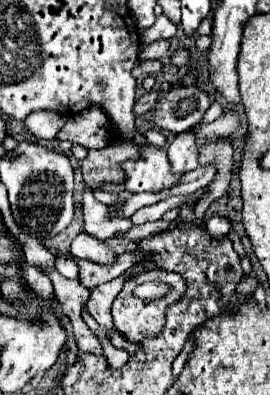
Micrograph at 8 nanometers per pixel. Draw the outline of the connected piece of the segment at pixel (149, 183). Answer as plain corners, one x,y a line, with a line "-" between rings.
143,145
141,147
141,157
137,161
125,161
123,169
127,173
125,185
103,185
101,189
119,193
119,191
133,191
133,193
143,193
151,191
157,193
157,189
169,187
179,181
181,175
171,171
167,153
157,147

